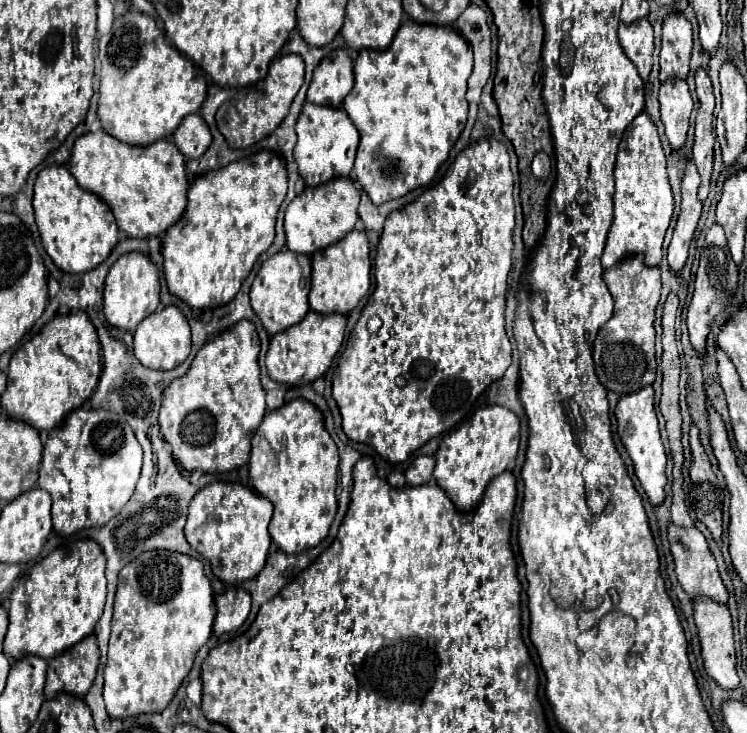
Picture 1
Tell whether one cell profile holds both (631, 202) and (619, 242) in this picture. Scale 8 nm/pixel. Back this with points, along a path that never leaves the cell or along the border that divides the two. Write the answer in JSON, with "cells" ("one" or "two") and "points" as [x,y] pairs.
{"cells":"one","points":[[620,216]]}

